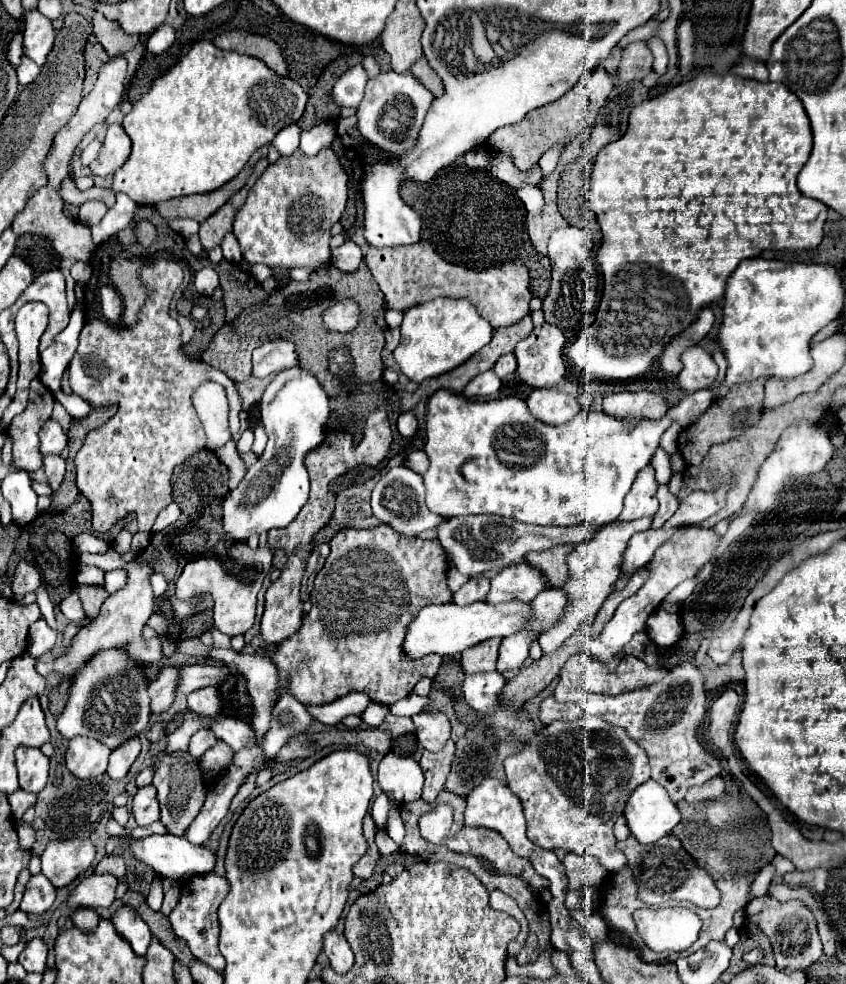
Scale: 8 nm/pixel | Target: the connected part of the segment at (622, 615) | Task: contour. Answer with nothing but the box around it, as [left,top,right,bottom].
[591,528,719,662]

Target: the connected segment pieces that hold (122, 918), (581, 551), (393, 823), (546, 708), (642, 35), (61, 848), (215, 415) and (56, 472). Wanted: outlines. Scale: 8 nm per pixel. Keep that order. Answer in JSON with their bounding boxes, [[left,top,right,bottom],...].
[[111,906,151,956],[539,516,653,654],[387,800,405,852],[539,696,563,724],[617,20,659,48],[43,840,95,888],[193,382,231,452],[43,456,65,492]]

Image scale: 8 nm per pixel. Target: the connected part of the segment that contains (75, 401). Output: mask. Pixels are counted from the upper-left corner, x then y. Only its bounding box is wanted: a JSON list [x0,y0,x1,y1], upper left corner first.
[55,390,91,418]

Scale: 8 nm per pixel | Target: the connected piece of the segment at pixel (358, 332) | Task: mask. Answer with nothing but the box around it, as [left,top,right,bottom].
[203,262,387,396]

